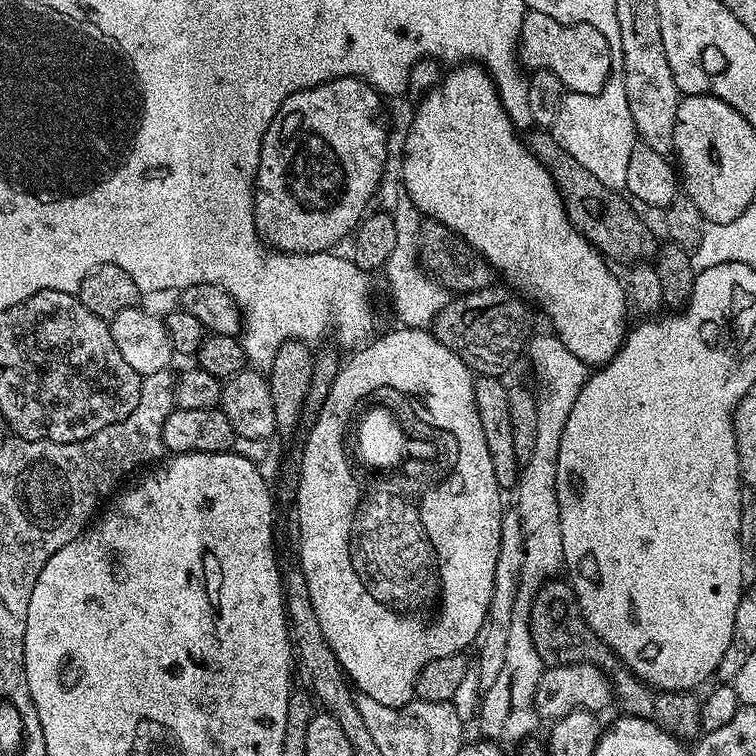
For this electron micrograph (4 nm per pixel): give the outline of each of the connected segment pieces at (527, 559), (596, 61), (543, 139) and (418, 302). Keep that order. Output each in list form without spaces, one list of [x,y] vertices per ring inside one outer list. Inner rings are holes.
[[[547,334],[548,336],[536,336],[533,335],[529,339],[526,345],[526,360],[532,363],[532,368],[536,371],[536,380],[540,383],[538,387],[538,399],[536,401],[536,409],[538,410],[538,439],[534,441],[534,454],[530,454],[530,458],[523,461],[520,478],[514,489],[514,495],[516,495],[516,504],[514,504],[514,510],[520,516],[522,522],[522,534],[524,535],[524,553],[522,554],[522,566],[520,567],[520,578],[516,586],[516,597],[514,598],[514,606],[512,607],[512,621],[510,622],[510,630],[508,631],[508,637],[506,638],[506,662],[502,662],[502,674],[498,674],[498,678],[494,678],[494,686],[483,689],[482,699],[480,701],[480,711],[478,713],[478,725],[480,724],[479,735],[483,739],[489,742],[495,742],[501,746],[509,746],[508,744],[516,744],[519,740],[524,740],[532,731],[535,730],[536,724],[538,725],[538,717],[536,715],[536,707],[532,704],[534,702],[534,694],[538,690],[538,682],[540,681],[540,675],[544,673],[546,667],[543,660],[540,658],[540,651],[534,646],[532,641],[532,635],[528,629],[528,619],[530,618],[530,610],[532,609],[532,600],[538,594],[538,590],[542,585],[553,578],[561,575],[562,569],[564,568],[564,555],[562,554],[562,530],[560,529],[560,523],[558,522],[558,494],[556,493],[556,471],[558,470],[558,446],[562,442],[562,430],[566,428],[566,418],[570,416],[570,409],[574,406],[574,398],[578,398],[578,394],[582,390],[582,386],[588,380],[590,375],[589,365],[583,364],[578,358],[574,358],[574,354],[570,354],[570,350],[566,350],[566,346],[563,342],[556,337],[554,334]]]
[[[525,11],[518,41],[519,63],[525,69],[552,72],[568,92],[599,96],[612,68],[608,40],[599,31],[603,32],[594,24],[563,24],[546,13]]]
[[[529,131],[526,143],[528,151],[548,167],[548,173],[559,186],[570,222],[582,235],[587,236],[609,261],[617,260],[618,263],[624,264],[623,266],[632,266],[637,262],[651,261],[655,257],[658,240],[652,237],[652,232],[644,225],[643,218],[632,209],[633,201],[623,191],[608,188],[598,182],[598,178],[594,178],[590,170],[586,170],[575,158],[568,155],[551,131]]]
[[[401,198],[397,202],[396,208],[394,215],[398,238],[396,239],[394,254],[388,259],[386,265],[388,288],[392,291],[392,308],[396,311],[396,316],[400,319],[399,323],[403,327],[427,329],[433,318],[448,303],[450,296],[446,289],[438,281],[432,279],[418,263],[416,236],[420,232],[421,213],[412,207],[411,200],[407,198]]]

